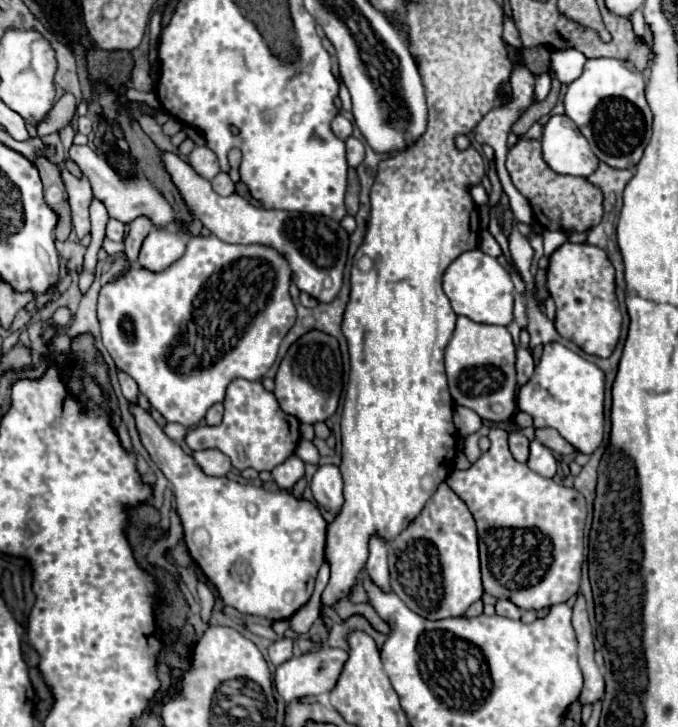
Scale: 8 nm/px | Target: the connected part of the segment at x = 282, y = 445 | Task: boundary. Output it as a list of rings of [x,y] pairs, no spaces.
[[[246,379],[232,381],[226,391],[224,407],[226,411],[220,425],[200,425],[196,429],[190,429],[190,433],[186,435],[186,443],[192,451],[216,447],[232,459],[232,465],[236,469],[252,467],[256,471],[272,471],[294,453],[300,439],[300,423],[296,417],[280,409],[274,393],[268,393],[262,383],[252,383]]]

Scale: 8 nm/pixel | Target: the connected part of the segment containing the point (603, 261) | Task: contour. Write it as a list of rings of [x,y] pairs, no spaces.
[[[566,241],[550,255],[546,287],[556,303],[556,331],[588,355],[610,357],[620,339],[622,315],[616,297],[614,267],[606,251],[590,243]]]

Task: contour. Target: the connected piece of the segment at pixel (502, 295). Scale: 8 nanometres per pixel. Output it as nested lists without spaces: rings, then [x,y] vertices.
[[[480,249],[466,251],[456,261],[452,261],[444,273],[442,285],[456,315],[464,315],[476,323],[488,323],[488,325],[508,325],[514,319],[512,317],[512,307],[514,307],[512,277],[508,269],[504,269],[498,263],[498,259],[482,253]]]

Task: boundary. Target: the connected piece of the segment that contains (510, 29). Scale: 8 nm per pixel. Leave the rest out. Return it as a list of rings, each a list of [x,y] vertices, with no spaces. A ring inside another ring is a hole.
[[[506,17],[506,23],[504,23],[504,41],[506,41],[512,49],[516,49],[516,51],[522,51],[522,49],[524,49],[522,41],[520,41],[520,33],[518,33],[518,29],[514,27],[512,19],[508,19],[508,17]]]

